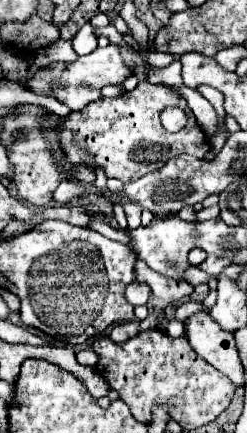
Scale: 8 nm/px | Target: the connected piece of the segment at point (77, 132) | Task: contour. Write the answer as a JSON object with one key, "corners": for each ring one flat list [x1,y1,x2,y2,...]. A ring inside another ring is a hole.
{"corners":[[140,81,134,91,124,91,118,97,100,97,98,101,72,111,66,121,58,125,58,139,70,165,90,165,92,169,100,167,106,177,130,183,162,167,170,157,188,153,202,159,210,151,206,133,190,119,194,119,194,113,182,95,174,95,174,91,166,91,162,85],[170,105,182,107,188,115,188,125,178,133,166,131,160,123,162,109]]}

